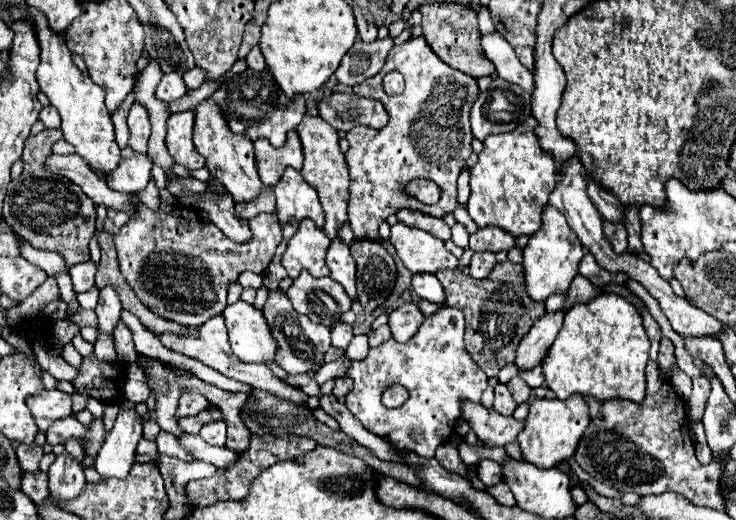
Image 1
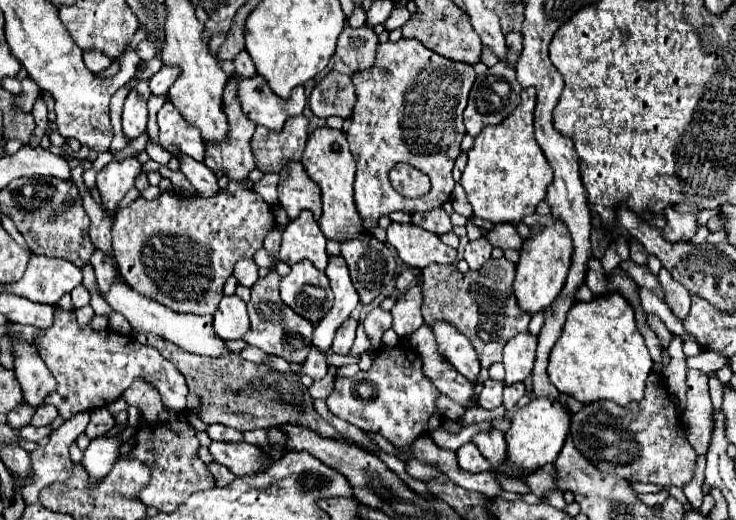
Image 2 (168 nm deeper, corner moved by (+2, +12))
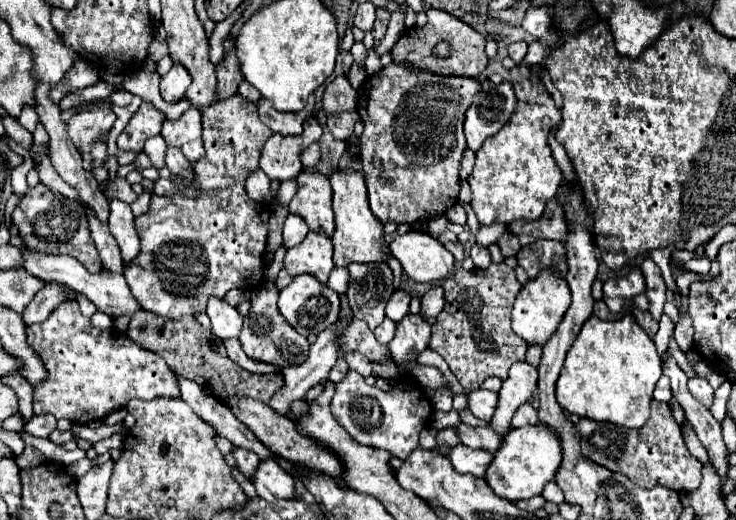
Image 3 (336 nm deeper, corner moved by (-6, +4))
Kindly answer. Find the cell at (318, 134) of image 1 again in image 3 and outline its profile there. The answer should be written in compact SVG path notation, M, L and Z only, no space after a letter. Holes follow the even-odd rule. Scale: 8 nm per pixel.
M340 170L328 176L334 192L334 218L336 218L336 232L332 236L334 242L334 264L348 266L350 262L380 262L388 254L388 246L384 242L384 232L380 220L370 212L368 194L364 176L356 170Z

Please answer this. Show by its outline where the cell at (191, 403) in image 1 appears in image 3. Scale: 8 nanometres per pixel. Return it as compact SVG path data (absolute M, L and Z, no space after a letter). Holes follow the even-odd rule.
M74 300L56 308L48 320L28 326L26 332L30 346L48 370L48 380L34 386L34 414L54 414L56 418L88 424L126 408L132 398L180 398L178 378L162 356L136 346L126 334L114 328L94 328L80 314Z

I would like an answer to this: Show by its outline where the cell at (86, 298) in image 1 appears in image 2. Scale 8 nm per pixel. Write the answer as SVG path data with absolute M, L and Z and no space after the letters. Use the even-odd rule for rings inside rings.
M80 284L80 286L76 286L72 292L70 292L70 296L72 296L72 306L74 308L82 308L82 306L86 306L88 302L90 302L90 292L86 292L86 288Z

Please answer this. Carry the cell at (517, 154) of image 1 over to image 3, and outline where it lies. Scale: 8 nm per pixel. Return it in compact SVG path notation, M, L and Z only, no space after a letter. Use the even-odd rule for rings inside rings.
M528 80L522 82L514 82L514 90L518 96L518 108L514 110L514 116L508 120L506 128L502 128L502 132L490 136L490 140L486 140L482 144L482 148L476 152L476 166L474 172L468 176L468 184L472 188L472 208L480 220L480 224L512 224L516 220L538 220L544 212L544 206L548 200L552 200L562 184L562 172L556 166L554 158L552 158L552 150L546 142L548 132L552 126L560 124L562 116L560 110L554 106L552 96L548 94L548 90L542 84L530 84Z

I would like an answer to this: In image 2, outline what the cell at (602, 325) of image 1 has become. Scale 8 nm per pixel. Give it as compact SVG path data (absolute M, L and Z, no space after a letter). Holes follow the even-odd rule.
M614 292L592 302L576 302L564 324L564 332L550 352L550 382L558 392L582 404L610 400L620 406L638 402L644 396L644 382L652 370L652 358L636 328L634 308Z

